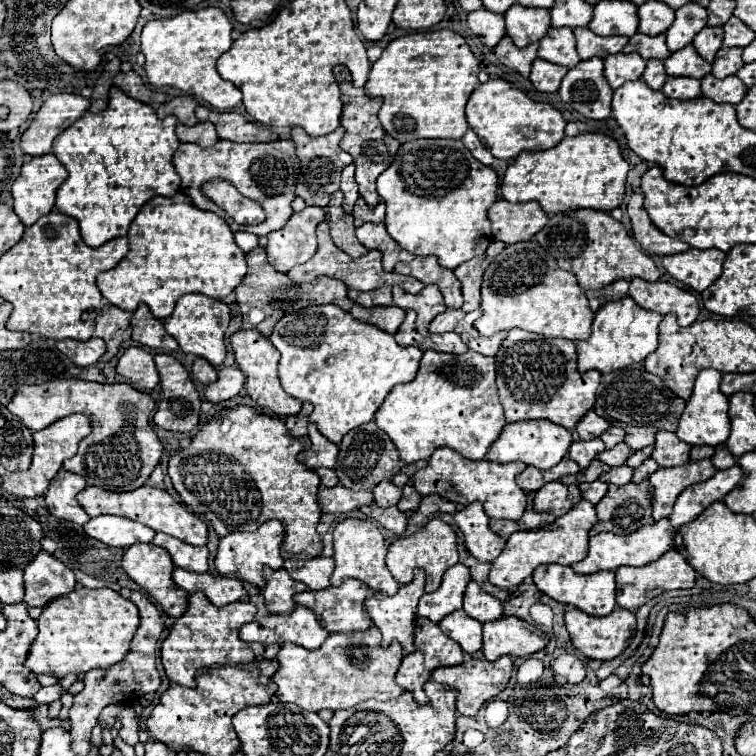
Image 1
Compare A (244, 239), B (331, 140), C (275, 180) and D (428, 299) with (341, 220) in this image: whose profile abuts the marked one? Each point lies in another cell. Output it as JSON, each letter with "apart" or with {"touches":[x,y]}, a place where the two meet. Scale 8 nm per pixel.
{"A":"apart","B":{"touches":[330,197]},"C":"apart","D":"apart"}

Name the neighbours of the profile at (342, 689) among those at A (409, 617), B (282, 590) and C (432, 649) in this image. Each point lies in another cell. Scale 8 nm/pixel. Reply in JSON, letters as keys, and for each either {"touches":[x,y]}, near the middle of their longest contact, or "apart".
{"A":{"touches":[401,646]},"B":"apart","C":{"touches":[395,675]}}

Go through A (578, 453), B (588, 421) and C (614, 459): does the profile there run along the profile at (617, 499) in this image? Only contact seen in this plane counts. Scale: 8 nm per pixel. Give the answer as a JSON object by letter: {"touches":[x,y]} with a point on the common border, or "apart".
{"A":"apart","B":"apart","C":"apart"}

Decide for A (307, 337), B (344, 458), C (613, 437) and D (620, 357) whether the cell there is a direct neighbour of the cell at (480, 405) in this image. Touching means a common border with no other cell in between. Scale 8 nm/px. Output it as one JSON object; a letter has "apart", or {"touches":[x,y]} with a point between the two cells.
{"A":{"touches":[399,384]},"B":{"touches":[391,440]},"C":"apart","D":"apart"}

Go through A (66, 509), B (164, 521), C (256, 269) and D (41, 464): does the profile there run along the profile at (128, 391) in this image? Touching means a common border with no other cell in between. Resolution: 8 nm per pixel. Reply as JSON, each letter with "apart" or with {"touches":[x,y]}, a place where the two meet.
{"A":{"touches":[77,474]},"B":{"touches":[114,490]},"C":"apart","D":{"touches":[81,441]}}

